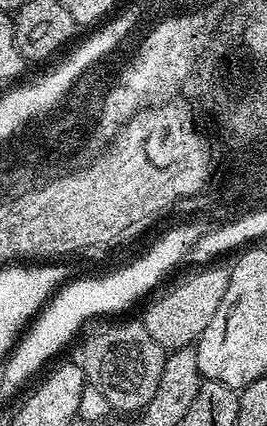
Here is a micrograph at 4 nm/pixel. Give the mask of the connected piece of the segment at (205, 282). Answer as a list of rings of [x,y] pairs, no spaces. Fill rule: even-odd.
[[[199,265],[191,269],[195,271],[187,271],[184,275],[176,274],[146,300],[147,308],[143,311],[141,322],[149,337],[157,341],[157,345],[168,352],[190,348],[201,337],[201,333],[205,333],[205,325],[213,321],[213,313],[217,313],[217,305],[221,305],[221,297],[225,297],[225,288],[229,285],[231,276],[226,266],[217,266],[219,265]]]

